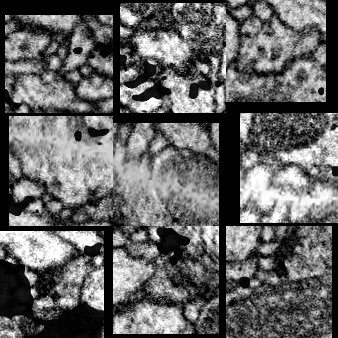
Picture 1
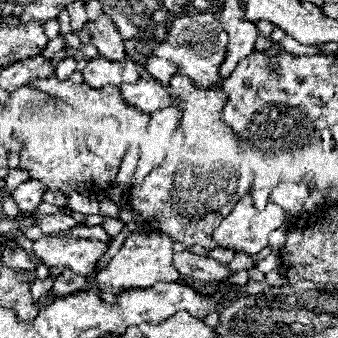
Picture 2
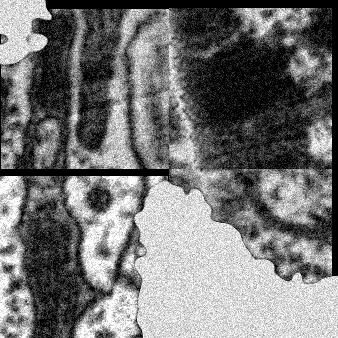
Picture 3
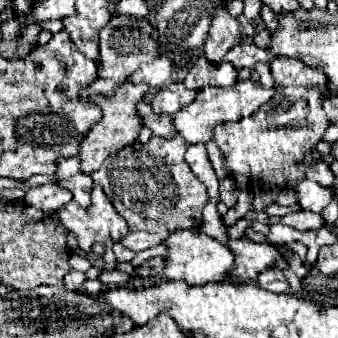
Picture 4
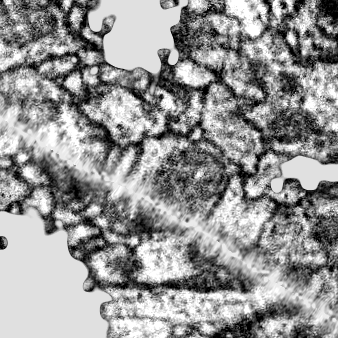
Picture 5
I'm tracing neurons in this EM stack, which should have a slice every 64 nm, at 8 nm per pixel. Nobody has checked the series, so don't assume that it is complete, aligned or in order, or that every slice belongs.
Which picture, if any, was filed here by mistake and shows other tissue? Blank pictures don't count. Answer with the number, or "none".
3

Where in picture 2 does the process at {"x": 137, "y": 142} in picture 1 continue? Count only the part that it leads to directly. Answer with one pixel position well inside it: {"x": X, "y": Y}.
{"x": 162, "y": 128}

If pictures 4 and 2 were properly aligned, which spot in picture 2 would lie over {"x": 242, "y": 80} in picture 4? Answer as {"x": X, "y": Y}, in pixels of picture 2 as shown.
{"x": 86, "y": 80}

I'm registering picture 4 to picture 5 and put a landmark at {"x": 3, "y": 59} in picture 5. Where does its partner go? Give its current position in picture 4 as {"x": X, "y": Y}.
{"x": 328, "y": 63}

